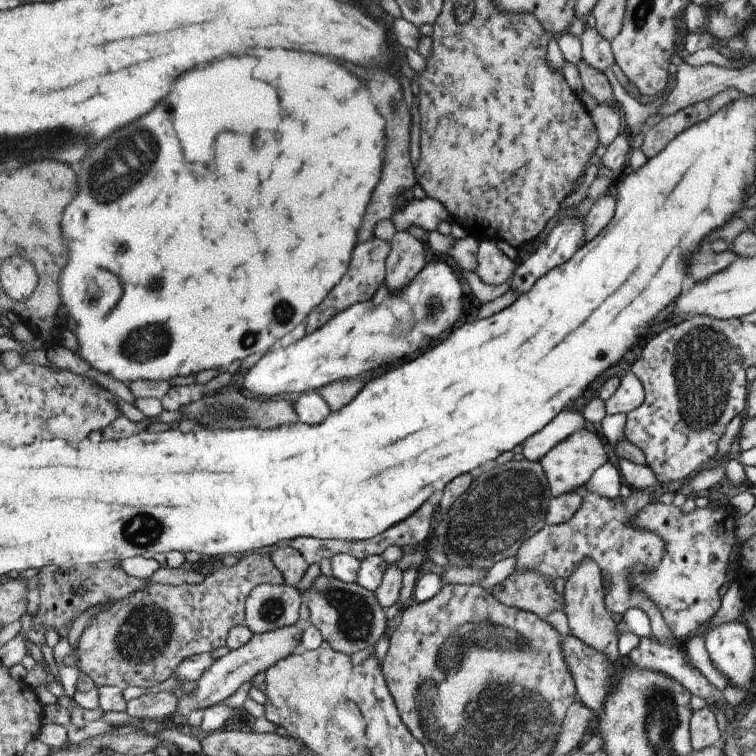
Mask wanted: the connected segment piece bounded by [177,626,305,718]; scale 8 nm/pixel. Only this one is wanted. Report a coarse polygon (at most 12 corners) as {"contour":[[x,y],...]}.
{"contour":[[299,626],[255,634],[183,694],[177,714],[223,704],[257,674],[303,652]]}

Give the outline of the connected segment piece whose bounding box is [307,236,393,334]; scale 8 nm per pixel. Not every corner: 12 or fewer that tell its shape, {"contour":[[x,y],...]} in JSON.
{"contour":[[377,236],[355,248],[347,276],[307,318],[319,332],[387,282],[393,244]]}

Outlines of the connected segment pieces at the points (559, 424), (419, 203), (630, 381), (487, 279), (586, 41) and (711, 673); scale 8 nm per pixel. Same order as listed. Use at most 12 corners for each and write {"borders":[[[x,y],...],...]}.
{"borders":[[[563,410],[539,434],[523,444],[527,460],[545,456],[573,432],[585,428],[585,418]],[[413,198],[397,210],[393,220],[399,232],[421,226],[437,230],[453,216],[443,202]],[[627,372],[605,402],[607,416],[627,414],[641,406],[645,388]],[[495,240],[481,242],[477,276],[505,284],[519,260],[507,258]],[[585,28],[581,60],[599,72],[615,64],[611,42]],[[733,582],[715,616],[683,642],[687,662],[715,688],[729,686],[711,664],[705,634],[741,620],[747,594]]]}

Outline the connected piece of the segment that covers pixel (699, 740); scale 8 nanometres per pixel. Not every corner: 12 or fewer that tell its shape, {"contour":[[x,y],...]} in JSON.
{"contour":[[711,708],[691,714],[689,734],[695,752],[719,746],[723,734]]}

